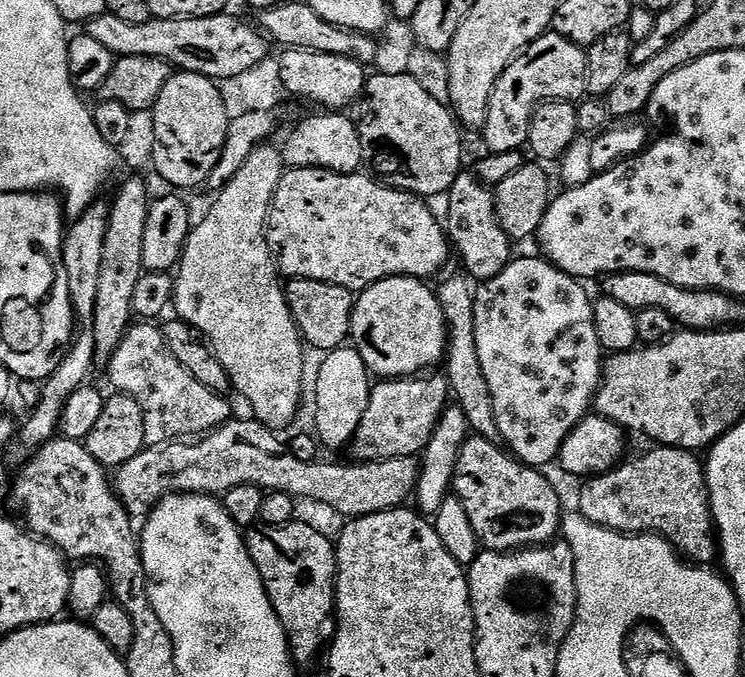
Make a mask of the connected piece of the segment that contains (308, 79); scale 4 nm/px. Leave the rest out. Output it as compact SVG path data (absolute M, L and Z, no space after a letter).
M290 48L279 53L281 78L289 97L301 96L312 104L321 104L324 110L348 110L364 95L365 65L338 54L311 52L305 48Z

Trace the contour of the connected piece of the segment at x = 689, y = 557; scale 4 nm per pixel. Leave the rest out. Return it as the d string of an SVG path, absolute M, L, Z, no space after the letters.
M656 446L653 449L601 476L585 479L581 483L584 485L580 488L578 510L603 528L660 536L685 561L697 566L711 565L711 560L715 561L718 556L718 537L712 522L708 478L701 457L684 448Z

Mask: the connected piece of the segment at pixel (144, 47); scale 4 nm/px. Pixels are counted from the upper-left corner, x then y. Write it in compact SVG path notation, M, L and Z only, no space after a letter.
M105 12L86 26L90 38L106 46L113 57L145 56L162 58L173 69L209 76L217 82L236 78L246 70L270 56L270 41L255 23L247 24L233 14L221 14L210 18L166 18L142 22L142 26L130 26L114 14Z

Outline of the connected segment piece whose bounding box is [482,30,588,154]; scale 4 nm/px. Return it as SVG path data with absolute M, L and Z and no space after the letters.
M551 30L536 39L512 61L494 86L488 121L482 129L487 151L492 154L521 151L528 143L532 115L540 105L549 104L552 100L579 102L585 99L588 91L586 72L586 51L581 45Z

